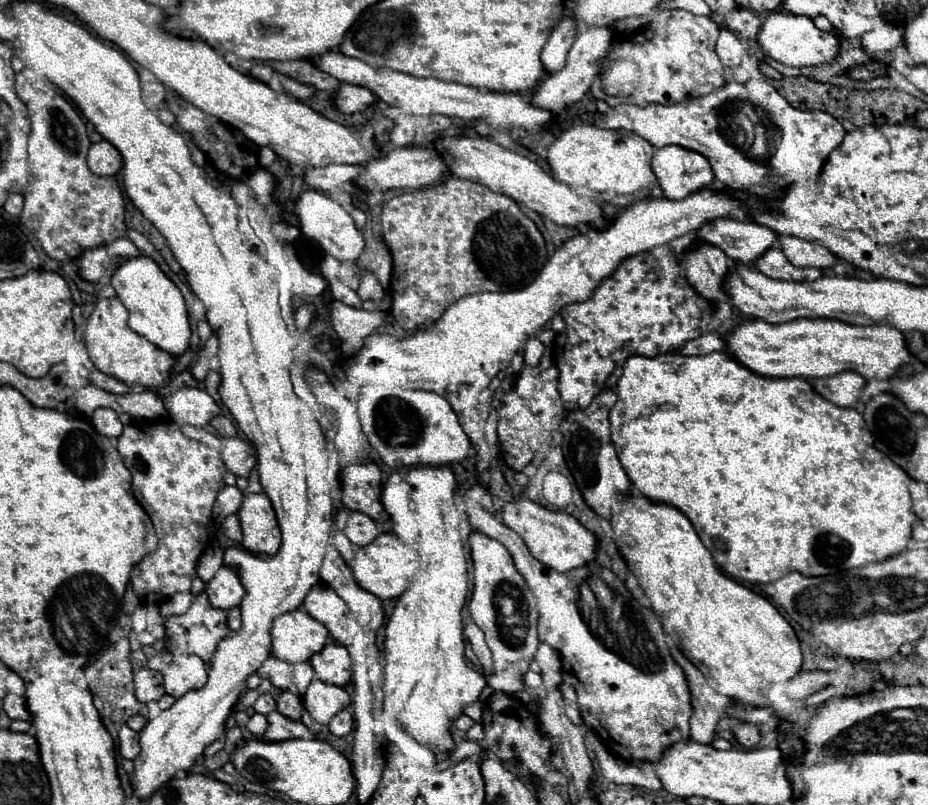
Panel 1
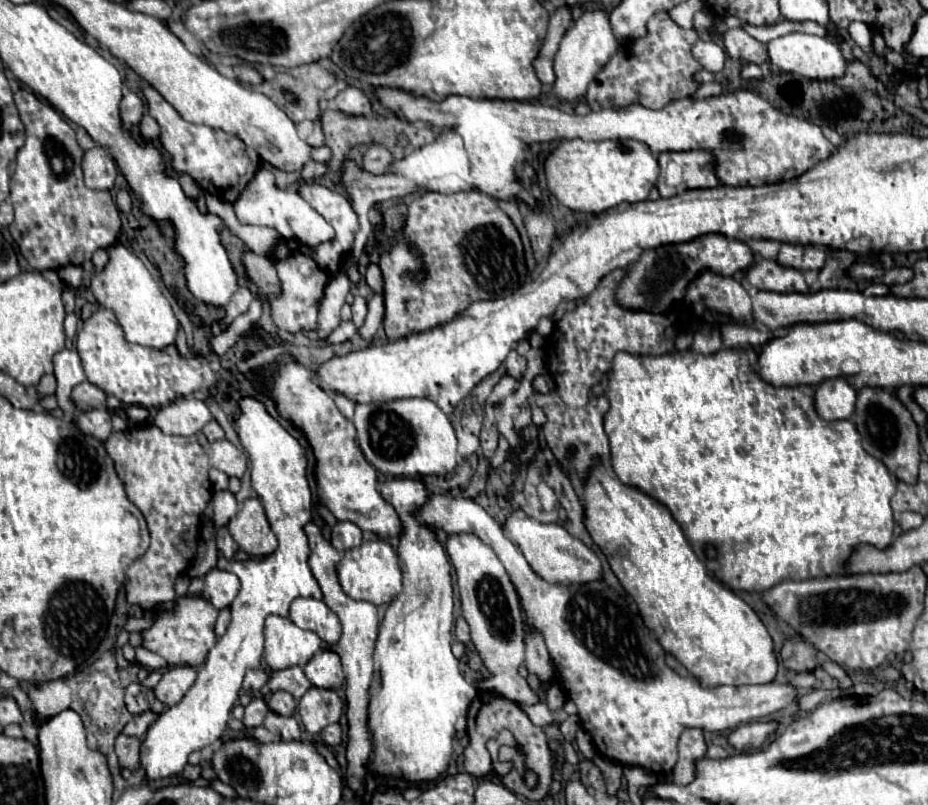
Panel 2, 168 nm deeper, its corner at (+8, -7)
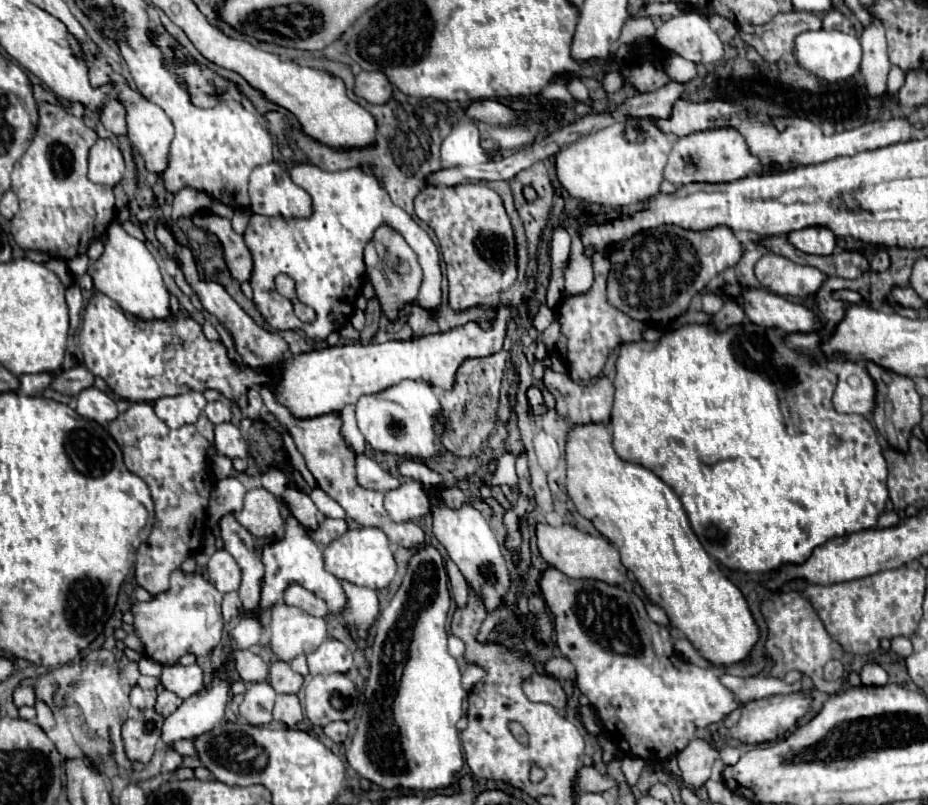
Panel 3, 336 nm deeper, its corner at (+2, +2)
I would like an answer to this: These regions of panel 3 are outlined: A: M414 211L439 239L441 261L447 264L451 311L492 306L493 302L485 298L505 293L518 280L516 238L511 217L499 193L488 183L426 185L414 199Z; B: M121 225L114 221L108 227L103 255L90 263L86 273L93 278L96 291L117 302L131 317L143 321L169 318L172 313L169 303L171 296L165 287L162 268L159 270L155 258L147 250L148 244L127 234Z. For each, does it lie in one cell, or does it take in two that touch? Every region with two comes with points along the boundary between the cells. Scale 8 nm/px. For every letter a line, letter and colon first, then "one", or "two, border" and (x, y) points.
A: one
B: one

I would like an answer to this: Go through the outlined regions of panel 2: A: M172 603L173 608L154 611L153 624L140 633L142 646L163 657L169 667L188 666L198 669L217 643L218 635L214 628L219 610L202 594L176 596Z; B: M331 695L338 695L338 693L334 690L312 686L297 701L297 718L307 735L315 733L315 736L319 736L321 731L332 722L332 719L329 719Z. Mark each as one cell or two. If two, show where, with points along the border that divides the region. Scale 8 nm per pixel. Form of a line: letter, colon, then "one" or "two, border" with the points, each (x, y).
A: one
B: one

